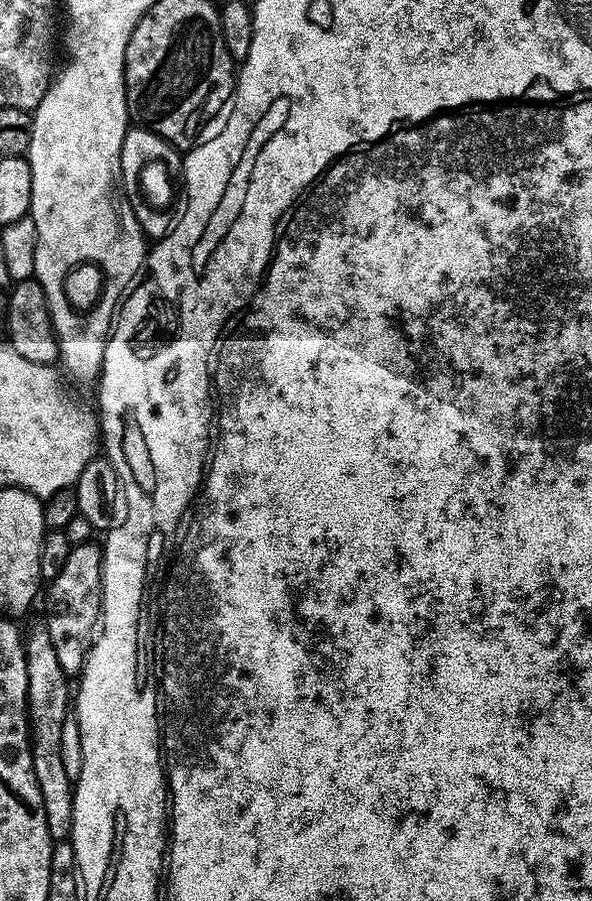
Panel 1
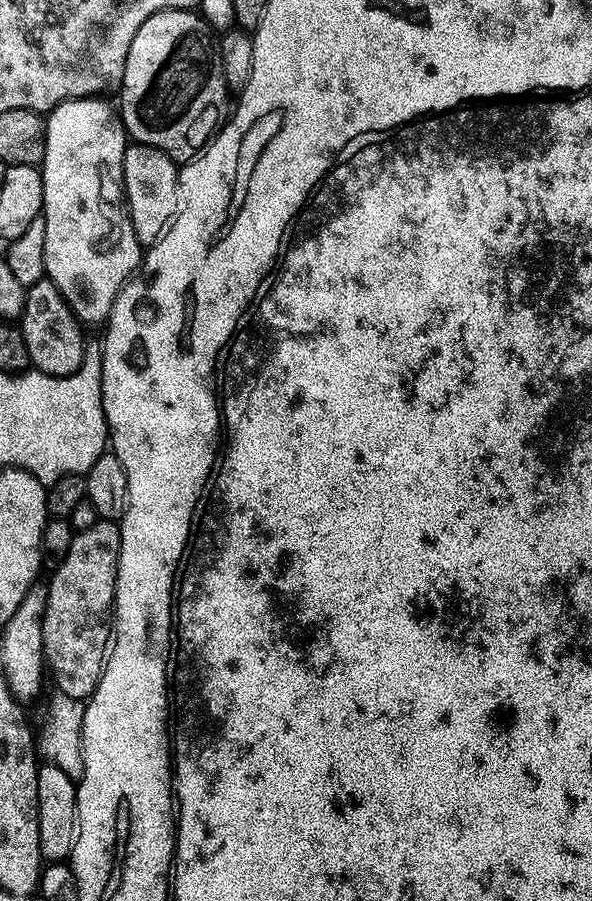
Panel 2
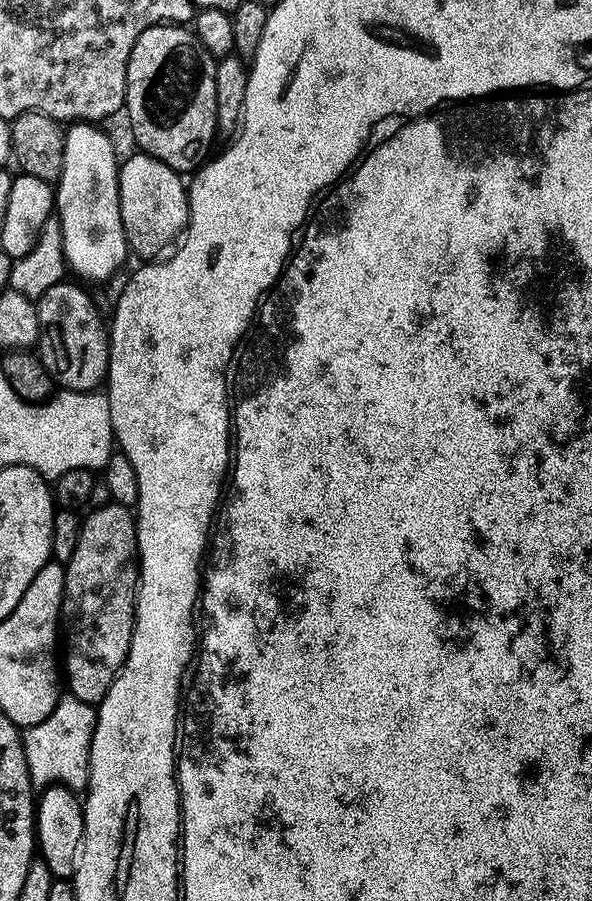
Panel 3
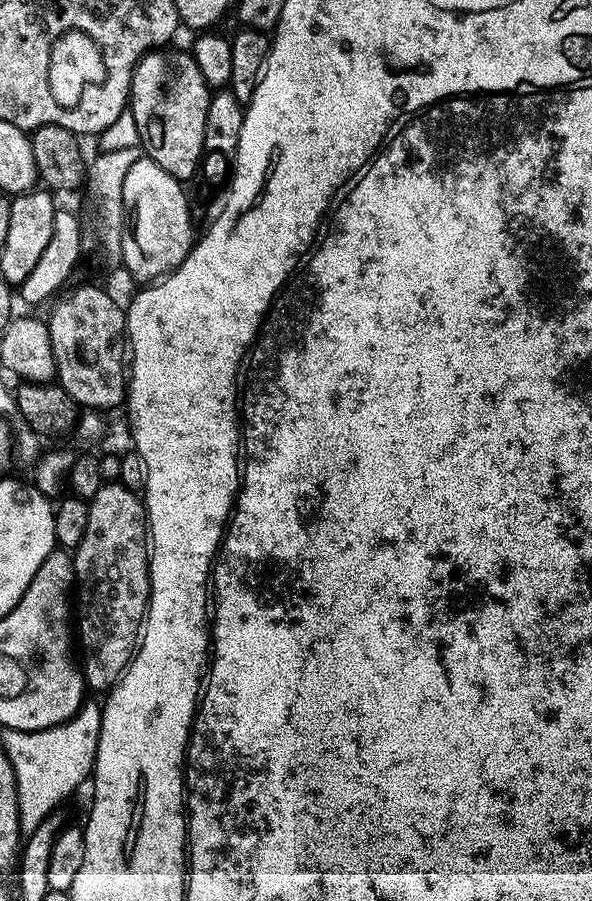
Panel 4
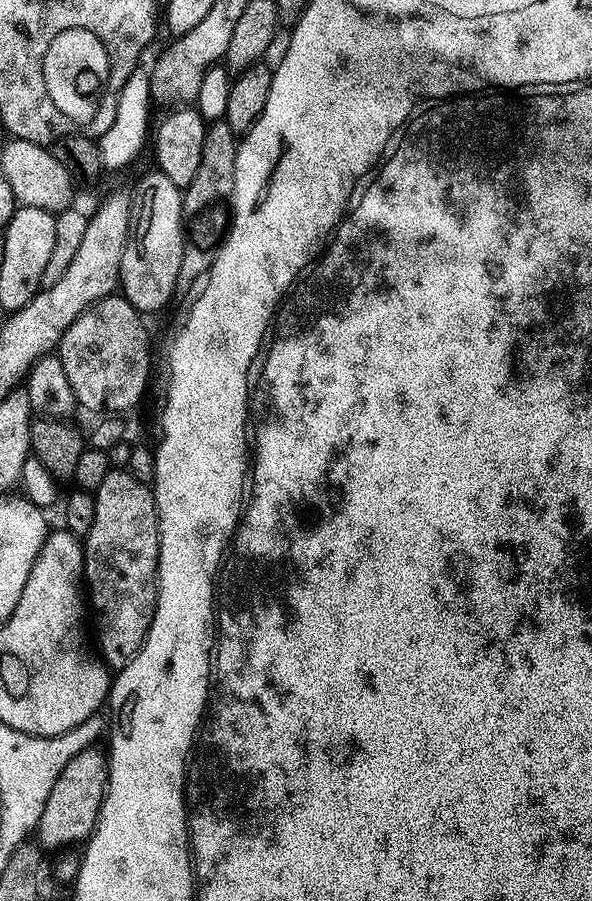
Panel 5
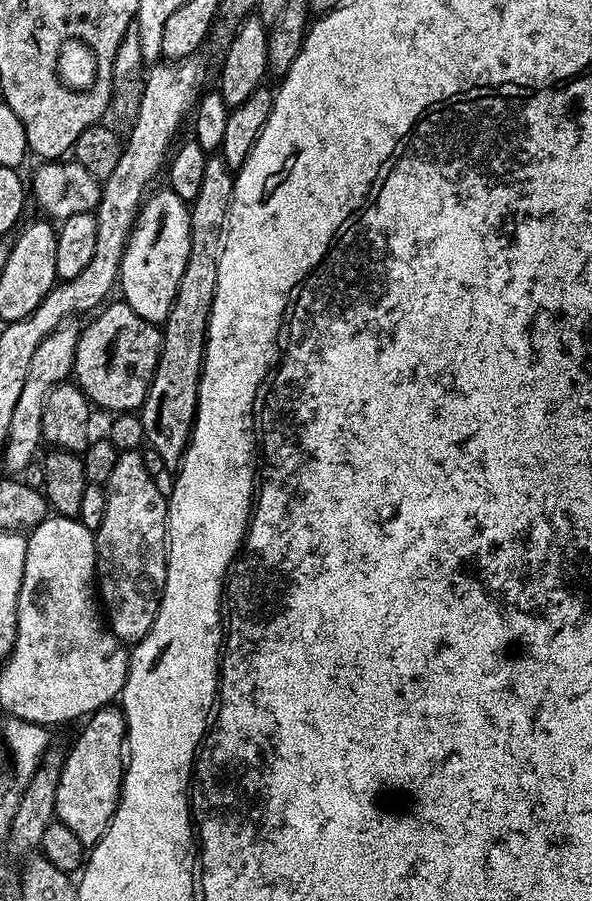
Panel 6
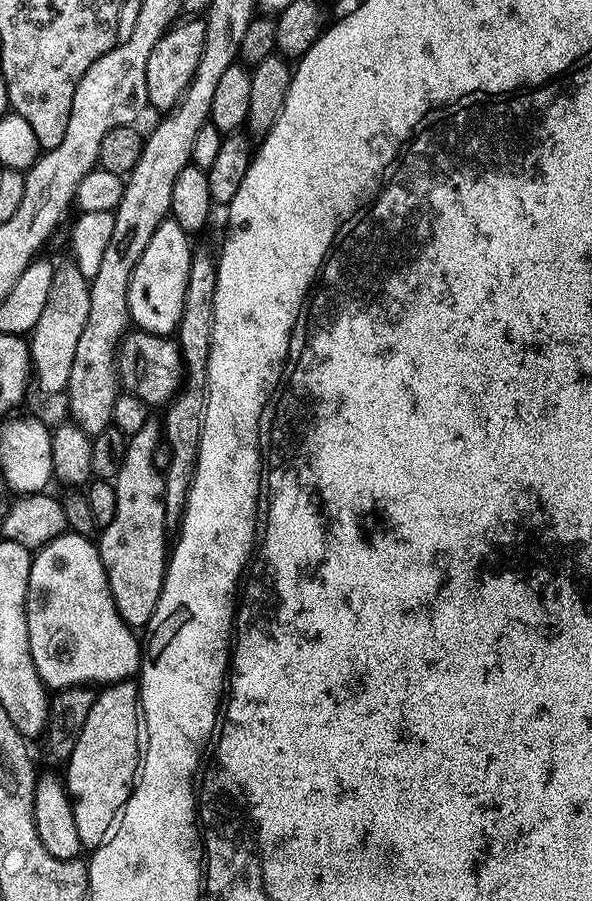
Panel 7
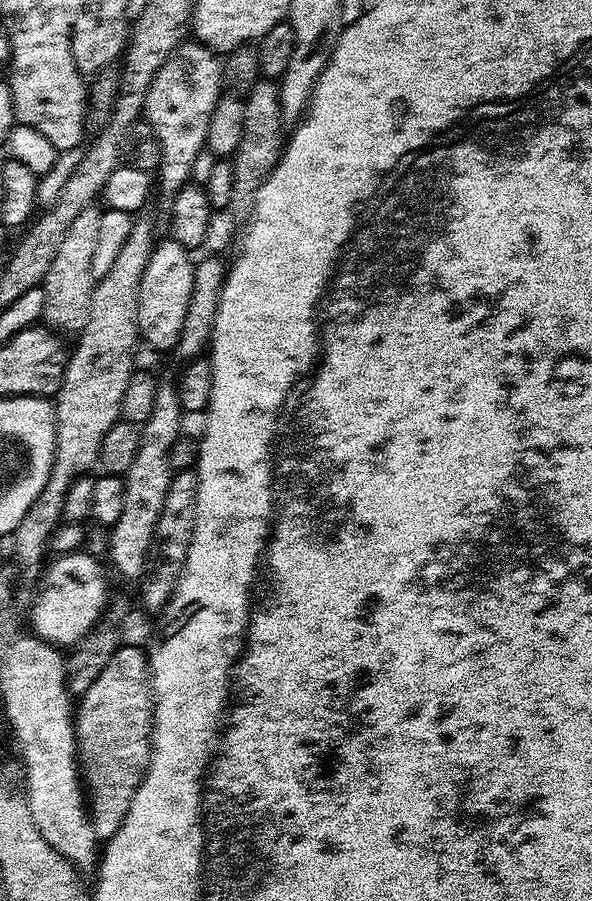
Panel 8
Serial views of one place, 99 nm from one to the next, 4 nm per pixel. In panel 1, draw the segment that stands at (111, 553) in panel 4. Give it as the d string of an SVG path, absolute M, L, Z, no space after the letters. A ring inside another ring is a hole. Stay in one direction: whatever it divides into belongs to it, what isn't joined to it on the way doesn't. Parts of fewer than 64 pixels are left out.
M99 543L74 544L70 550L70 558L62 565L58 578L47 581L46 596L48 601L44 604L45 618L43 627L50 634L50 642L54 642L54 654L58 654L58 666L69 678L79 677L84 669L84 659L92 648L92 641L98 632L100 622L100 603L102 602L102 570L104 569L104 549Z

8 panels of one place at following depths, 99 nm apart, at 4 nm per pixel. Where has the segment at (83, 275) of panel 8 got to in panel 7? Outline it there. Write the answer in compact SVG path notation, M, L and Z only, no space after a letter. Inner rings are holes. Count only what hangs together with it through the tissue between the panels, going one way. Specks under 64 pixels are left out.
M67 263L53 271L46 306L30 333L34 384L48 396L67 389L70 366L74 366L74 349L78 346L78 338L82 338L82 329L90 314L90 282L77 270L75 263Z

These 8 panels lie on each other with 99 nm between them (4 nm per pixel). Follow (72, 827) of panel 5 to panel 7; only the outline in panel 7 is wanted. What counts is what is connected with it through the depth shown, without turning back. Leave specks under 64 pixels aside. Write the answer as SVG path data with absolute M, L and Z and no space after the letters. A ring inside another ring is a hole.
M132 678L101 687L96 692L94 706L90 706L86 726L82 726L82 734L78 734L78 743L74 745L74 750L66 761L68 803L72 806L74 826L78 829L81 849L95 850L108 839L134 791L134 777L142 763L142 713L139 699L139 687L137 681Z

